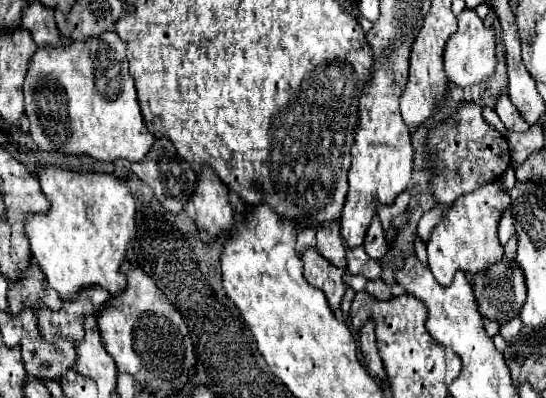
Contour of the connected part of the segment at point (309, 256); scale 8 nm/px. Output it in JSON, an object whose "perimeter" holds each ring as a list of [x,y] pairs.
{"perimeter":[[[306,249],[302,253],[302,263],[304,263],[304,279],[312,287],[324,291],[332,311],[340,309],[340,301],[348,289],[342,279],[346,271],[330,265],[316,249]]]}

